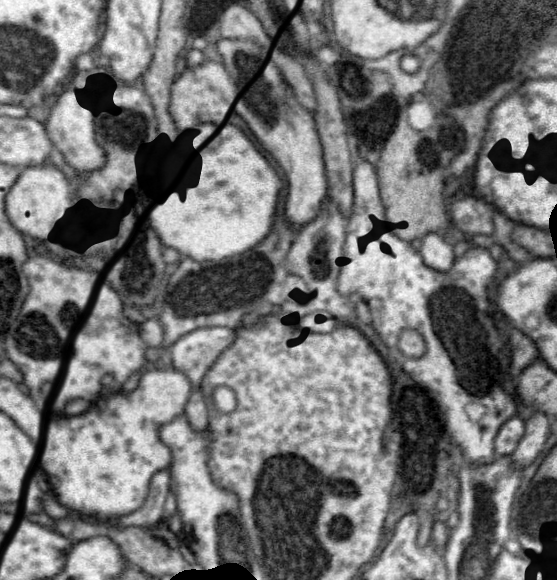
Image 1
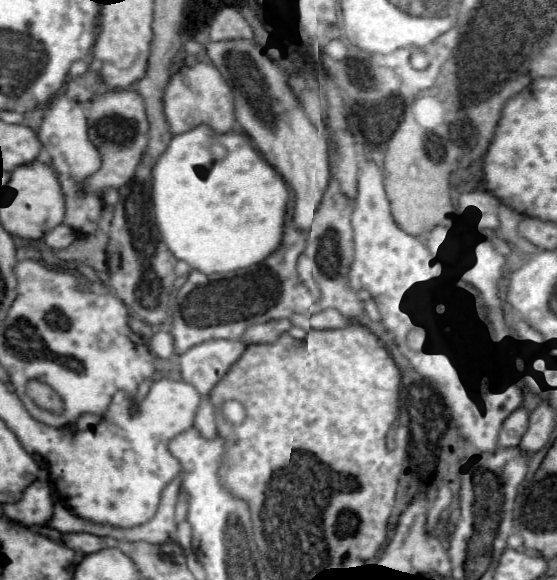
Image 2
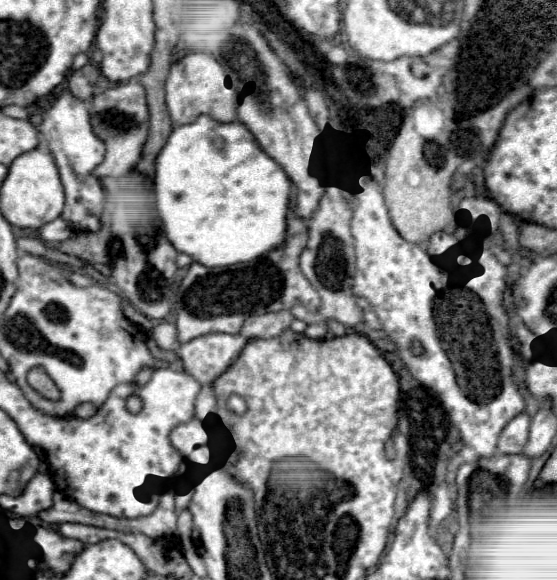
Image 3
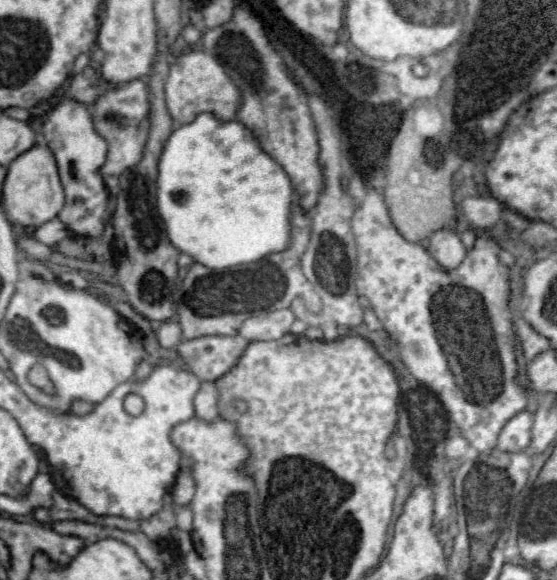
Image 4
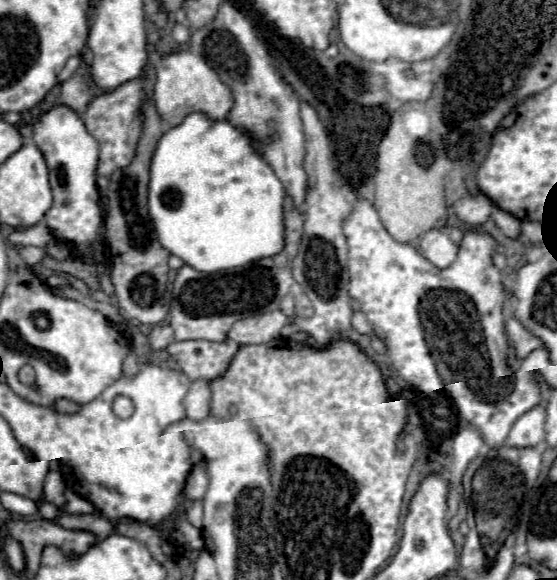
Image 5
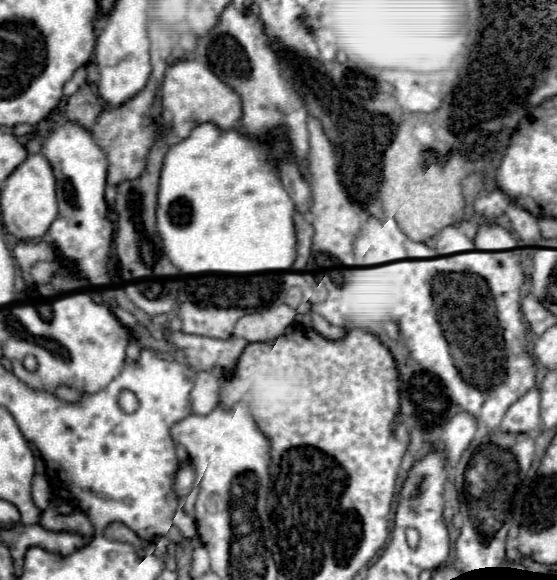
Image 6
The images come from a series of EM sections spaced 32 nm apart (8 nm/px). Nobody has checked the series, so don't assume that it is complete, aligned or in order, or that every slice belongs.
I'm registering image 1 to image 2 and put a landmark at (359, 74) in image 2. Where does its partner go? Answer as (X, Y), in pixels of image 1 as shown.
(351, 78)

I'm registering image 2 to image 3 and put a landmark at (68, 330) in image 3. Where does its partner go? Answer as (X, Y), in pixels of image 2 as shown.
(68, 338)

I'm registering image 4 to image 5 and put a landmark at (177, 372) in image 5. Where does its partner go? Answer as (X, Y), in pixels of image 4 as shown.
(187, 370)

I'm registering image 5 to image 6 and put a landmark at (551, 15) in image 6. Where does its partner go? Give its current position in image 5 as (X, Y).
(545, 4)

